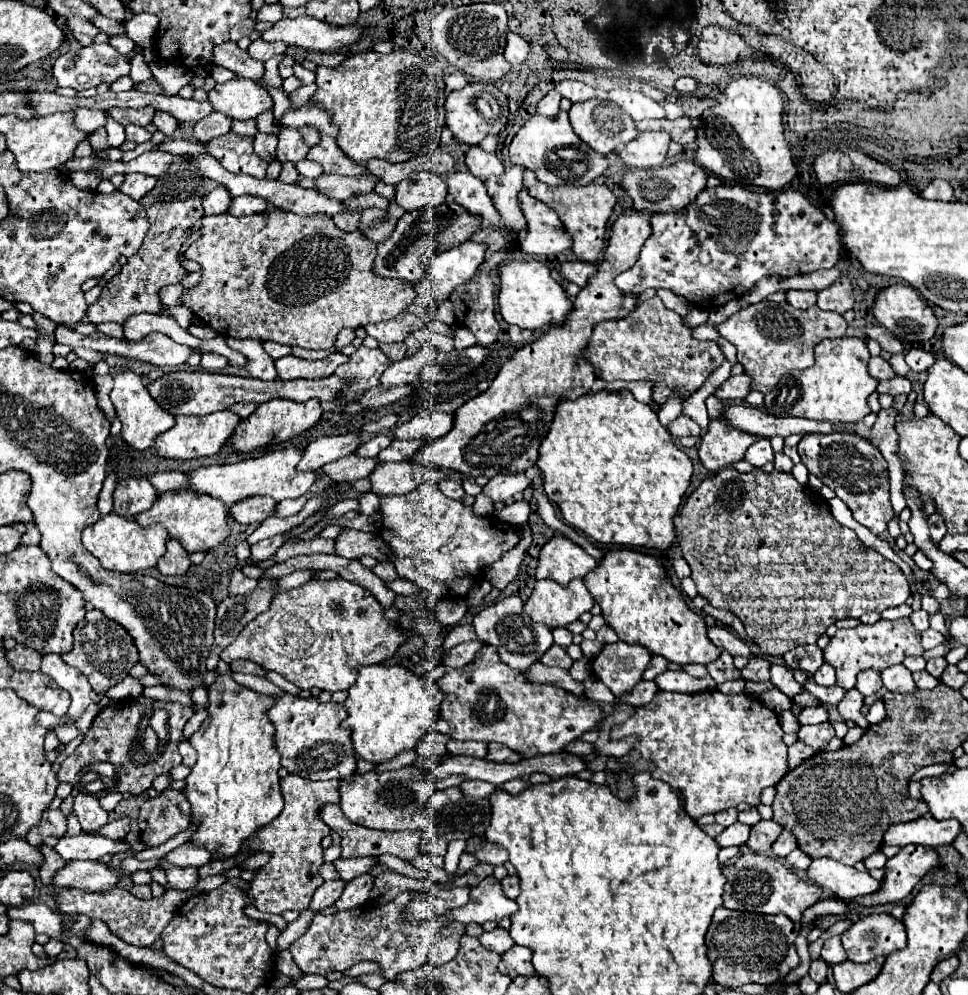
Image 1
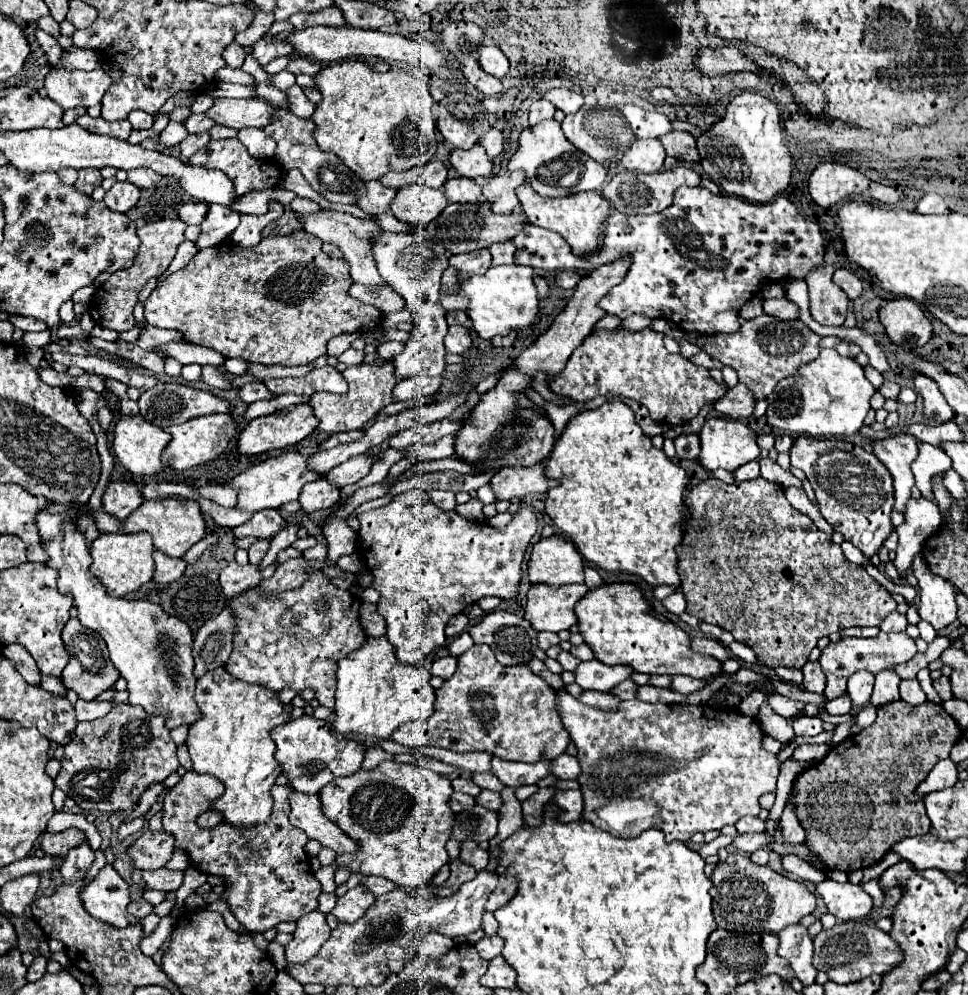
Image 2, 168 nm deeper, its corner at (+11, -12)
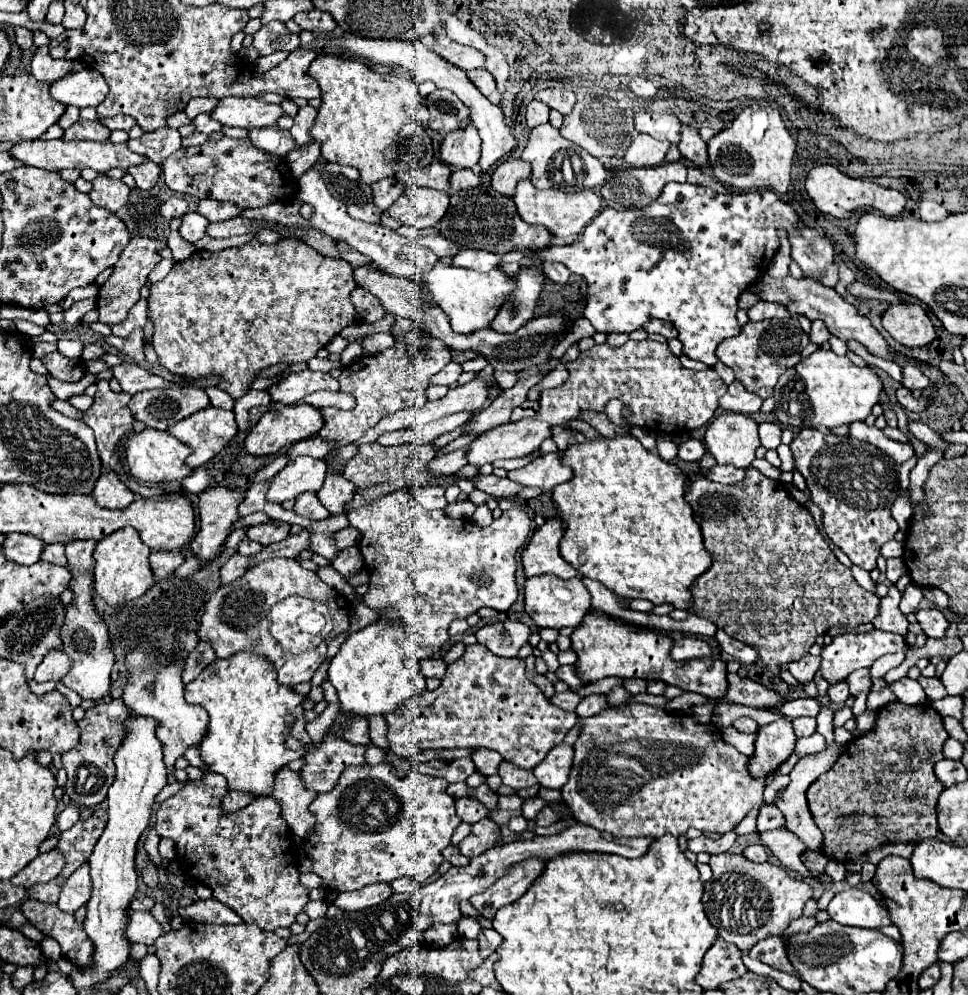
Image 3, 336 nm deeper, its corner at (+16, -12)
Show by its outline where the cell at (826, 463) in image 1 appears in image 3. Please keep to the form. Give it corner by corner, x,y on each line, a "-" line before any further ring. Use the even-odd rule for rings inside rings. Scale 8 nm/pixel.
802,429
790,443
790,449
796,459
796,469
808,483
812,501
824,511
822,521
828,537
854,565
866,571
876,569
880,547
898,531
898,523
890,515
890,507
900,491
896,463
874,445
820,429

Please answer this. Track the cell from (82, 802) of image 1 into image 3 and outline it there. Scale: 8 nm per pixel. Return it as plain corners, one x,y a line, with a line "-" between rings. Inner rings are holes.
86,863
78,871
74,871
64,883
58,907
64,913
76,913
80,907
88,903
90,895
92,895
92,881
90,881
90,869

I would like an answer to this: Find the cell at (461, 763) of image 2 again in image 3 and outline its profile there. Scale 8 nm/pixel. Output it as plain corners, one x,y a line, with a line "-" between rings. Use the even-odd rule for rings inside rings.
478,749
472,755
472,761
476,763
476,769
480,773
484,773
484,775
496,775
500,763
504,761
504,757
500,753
496,753
496,751
490,751
490,749

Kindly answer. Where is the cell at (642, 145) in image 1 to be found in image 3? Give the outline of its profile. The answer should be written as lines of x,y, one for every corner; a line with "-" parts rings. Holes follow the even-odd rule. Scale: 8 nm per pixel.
638,133
632,141
632,145
628,147
624,159
632,167
654,167
664,161
670,145
672,145
670,141
658,141
650,135

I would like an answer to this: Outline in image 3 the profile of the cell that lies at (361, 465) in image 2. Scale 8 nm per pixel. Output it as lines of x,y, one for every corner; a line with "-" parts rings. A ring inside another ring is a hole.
328,473
324,487
318,491
318,499
330,511
330,515
342,515
346,513
346,505
352,501
354,491
356,491
356,485
344,479
344,475

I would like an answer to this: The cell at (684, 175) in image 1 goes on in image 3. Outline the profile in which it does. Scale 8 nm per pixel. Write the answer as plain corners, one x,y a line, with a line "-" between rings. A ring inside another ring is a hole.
680,161
656,167
620,169
602,187
602,197
614,209
642,209
656,199
670,181
686,181
686,165

